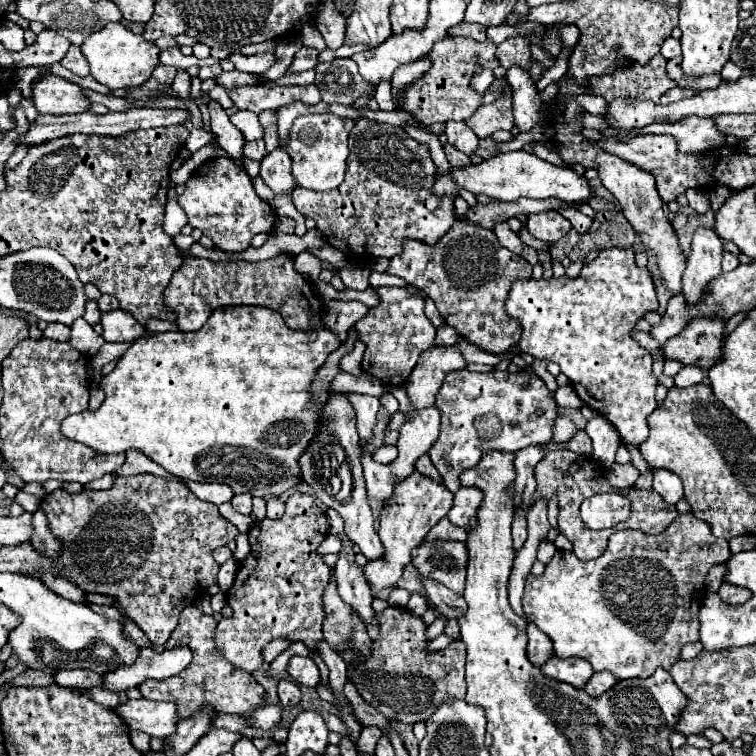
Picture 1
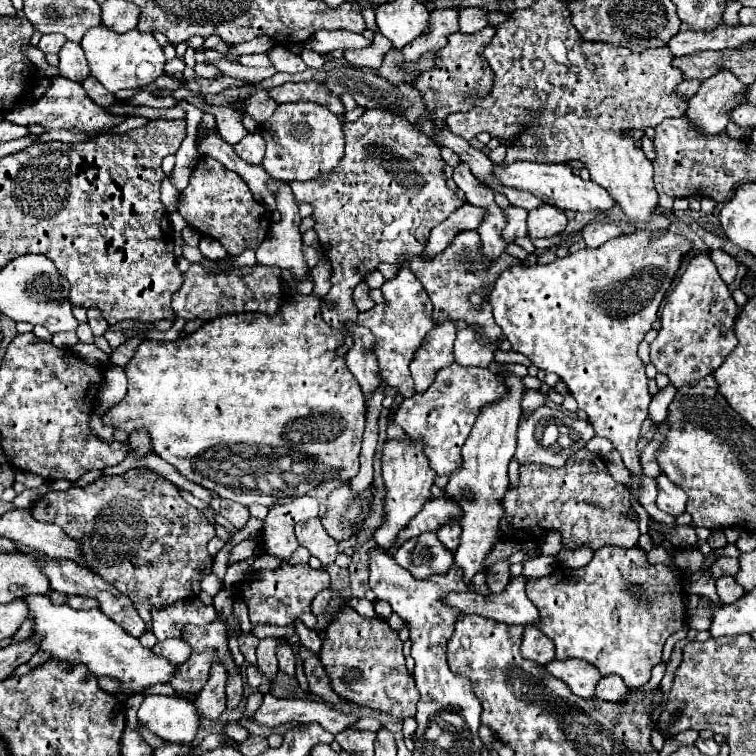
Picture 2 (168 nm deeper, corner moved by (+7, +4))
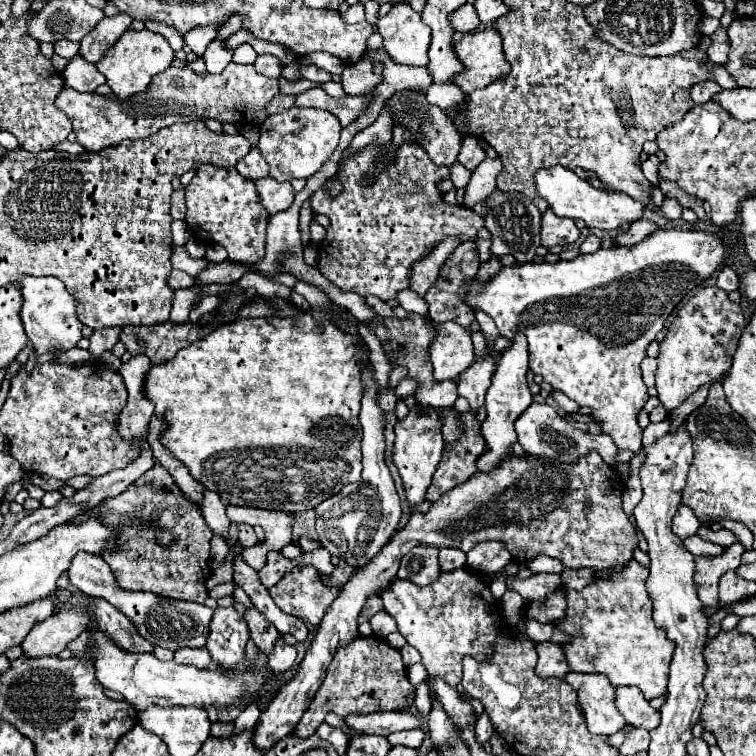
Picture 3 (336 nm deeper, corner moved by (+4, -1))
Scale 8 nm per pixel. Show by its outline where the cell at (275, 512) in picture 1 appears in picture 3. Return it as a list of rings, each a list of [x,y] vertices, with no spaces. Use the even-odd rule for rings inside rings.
[[[217,608],[209,622],[207,650],[211,658],[223,668],[235,668],[245,658],[245,644],[249,628],[245,618],[231,608]]]

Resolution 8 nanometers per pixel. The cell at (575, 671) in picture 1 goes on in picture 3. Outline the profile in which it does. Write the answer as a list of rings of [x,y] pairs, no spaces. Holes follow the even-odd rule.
[[[569,672],[565,676],[565,682],[569,682],[573,686],[573,690],[577,692],[579,704],[585,710],[587,728],[593,734],[611,736],[627,726],[625,718],[621,718],[617,706],[613,706],[615,688],[611,686],[609,678],[605,678],[603,674]]]

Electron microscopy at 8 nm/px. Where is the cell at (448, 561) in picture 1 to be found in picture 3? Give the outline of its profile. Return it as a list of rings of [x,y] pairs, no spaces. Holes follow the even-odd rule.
[[[415,546],[405,558],[401,558],[401,568],[397,572],[399,580],[409,580],[417,586],[427,586],[441,574],[439,560],[437,560],[439,548],[433,546]]]

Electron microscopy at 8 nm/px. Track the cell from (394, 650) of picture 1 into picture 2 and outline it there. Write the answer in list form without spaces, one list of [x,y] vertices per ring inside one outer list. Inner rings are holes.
[[[348,603],[342,605],[342,613],[338,613],[338,617],[326,625],[326,641],[320,651],[320,661],[332,679],[334,693],[338,693],[342,699],[376,709],[396,719],[416,715],[416,681],[404,667],[402,639],[386,619],[368,619],[356,613]]]

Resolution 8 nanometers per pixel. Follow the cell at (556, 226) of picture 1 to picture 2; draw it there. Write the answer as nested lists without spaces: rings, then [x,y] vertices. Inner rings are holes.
[[[542,205],[534,211],[528,213],[528,237],[540,239],[540,237],[554,237],[564,231],[568,219],[564,211],[552,207],[552,205]]]

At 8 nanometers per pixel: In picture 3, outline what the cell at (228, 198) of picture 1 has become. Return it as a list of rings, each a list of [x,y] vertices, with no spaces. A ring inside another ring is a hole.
[[[211,164],[199,166],[191,184],[185,188],[185,204],[185,222],[197,240],[221,244],[231,262],[255,264],[265,256],[265,230],[271,214],[265,214],[253,182],[241,178],[235,168],[227,170]]]

